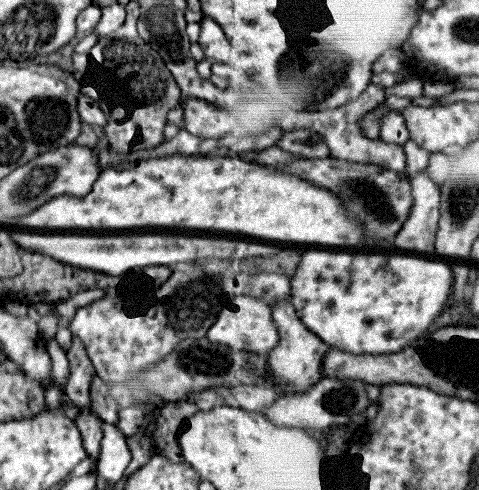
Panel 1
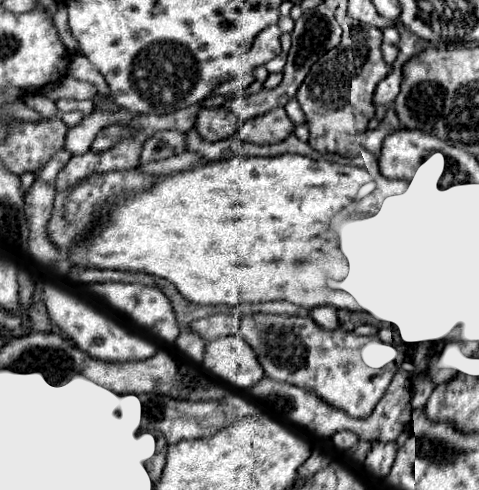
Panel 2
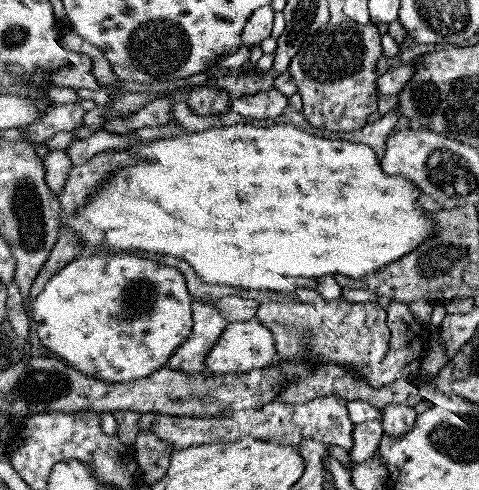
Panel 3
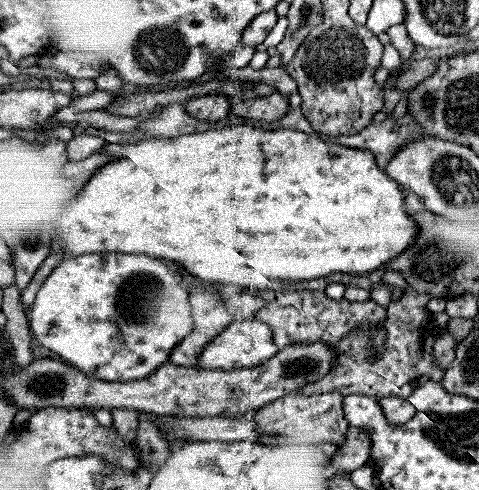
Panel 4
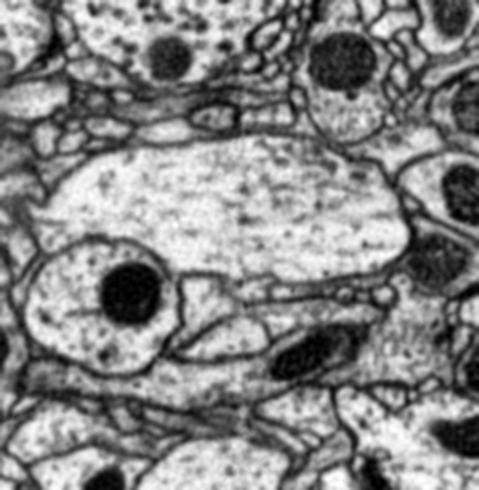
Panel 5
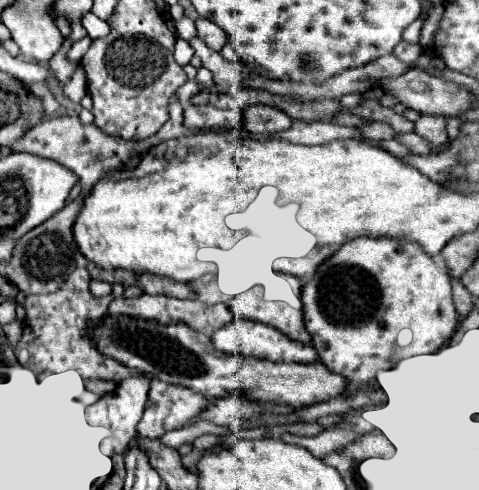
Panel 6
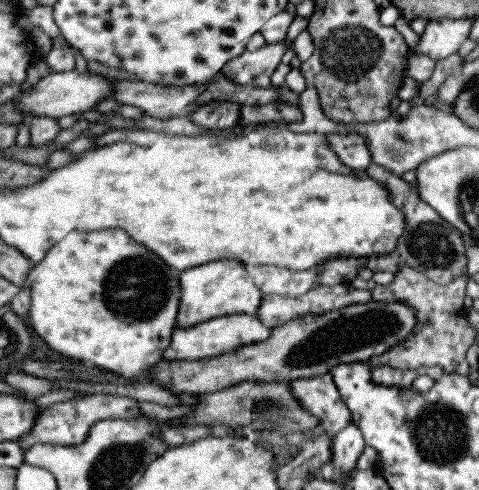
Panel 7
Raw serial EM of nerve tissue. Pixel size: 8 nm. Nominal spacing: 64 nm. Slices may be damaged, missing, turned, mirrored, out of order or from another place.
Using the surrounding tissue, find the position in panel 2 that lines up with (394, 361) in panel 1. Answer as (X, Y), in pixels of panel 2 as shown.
(97, 367)

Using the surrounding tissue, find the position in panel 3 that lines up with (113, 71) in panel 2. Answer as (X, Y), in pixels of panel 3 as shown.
(107, 44)

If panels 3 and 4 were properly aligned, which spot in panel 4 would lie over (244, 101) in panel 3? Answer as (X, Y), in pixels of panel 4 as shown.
(245, 103)

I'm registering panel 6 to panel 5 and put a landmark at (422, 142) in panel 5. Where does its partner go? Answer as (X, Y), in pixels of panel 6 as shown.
(56, 142)

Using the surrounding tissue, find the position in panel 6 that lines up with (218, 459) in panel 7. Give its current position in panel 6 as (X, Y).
(266, 467)

